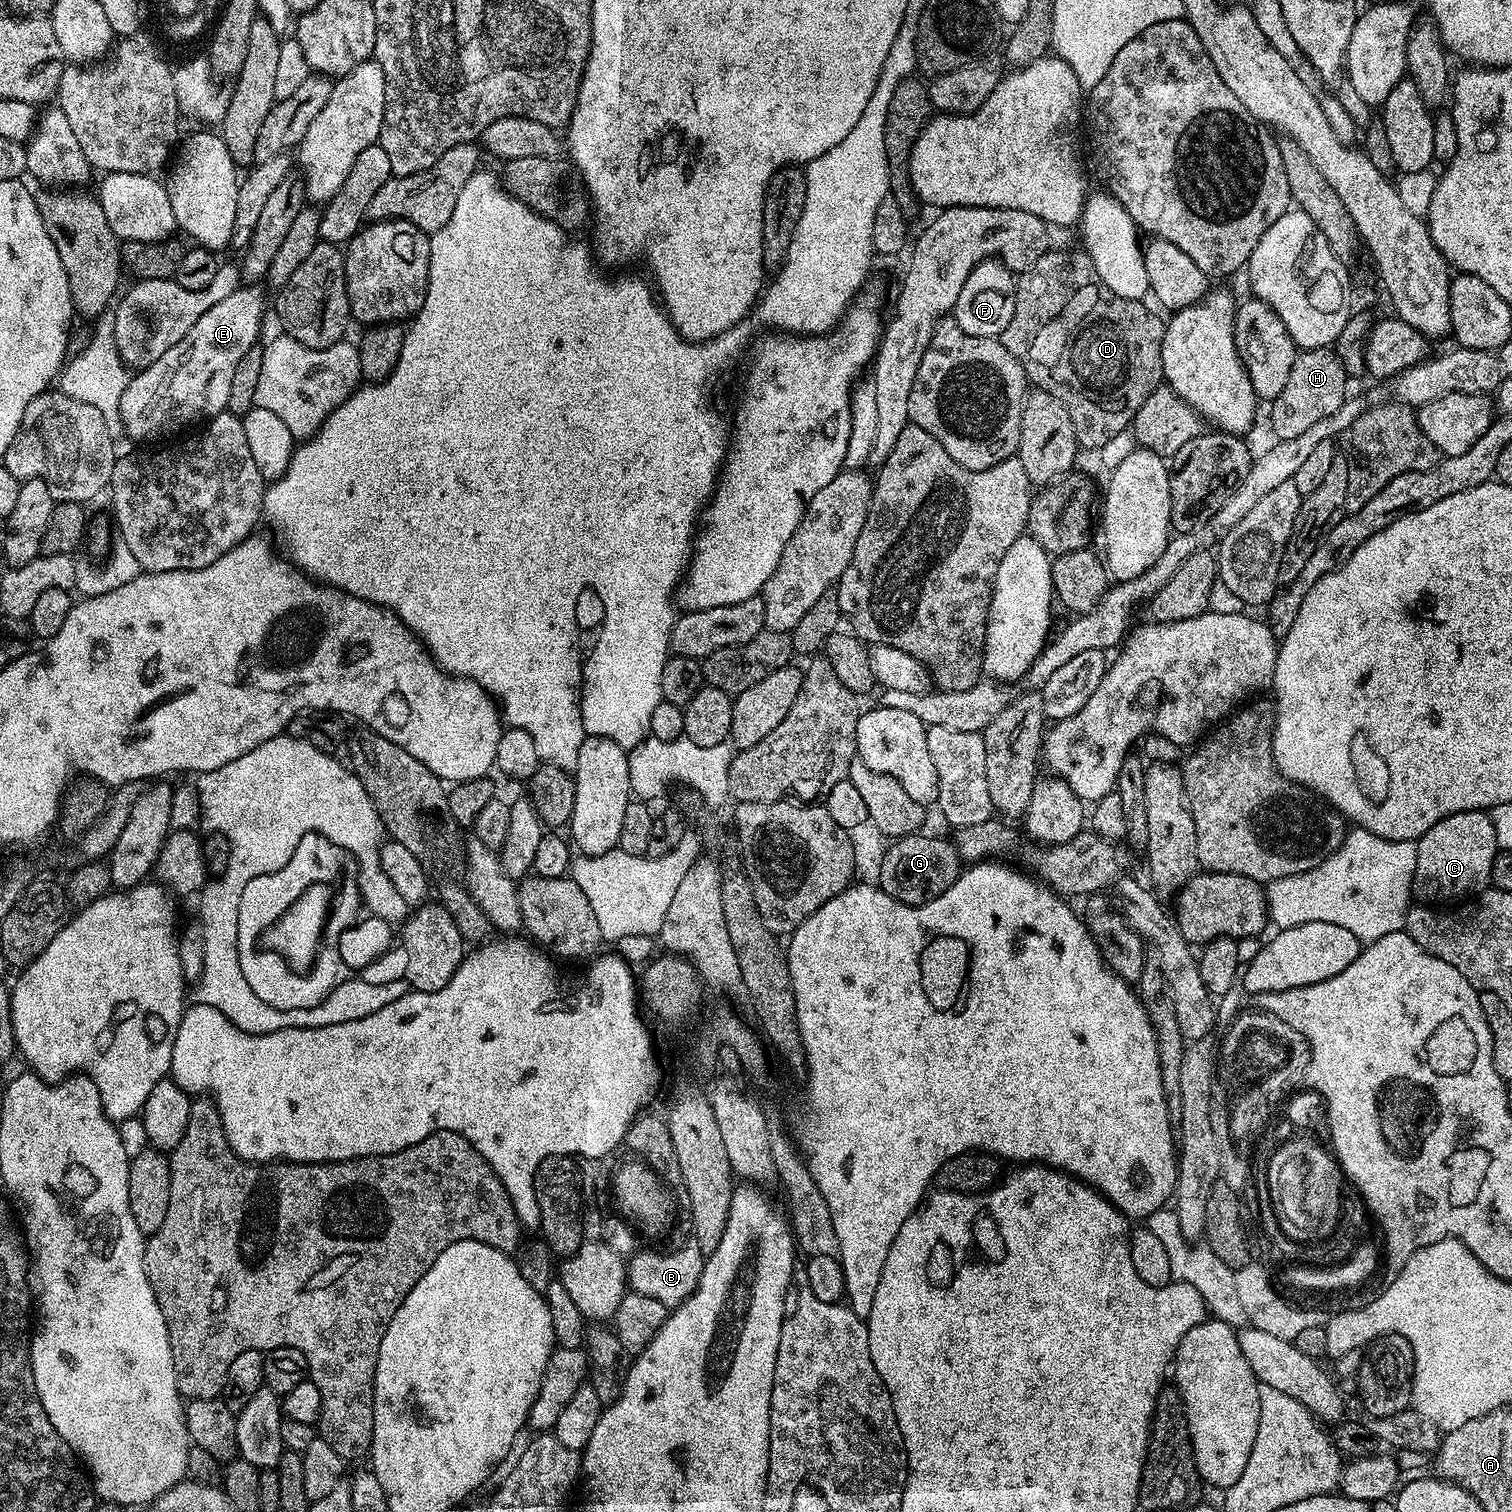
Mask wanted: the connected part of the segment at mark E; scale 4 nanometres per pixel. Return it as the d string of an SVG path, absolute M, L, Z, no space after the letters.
M242 286L230 294L230 298L222 298L218 306L210 306L194 327L190 334L182 338L158 362L139 369L129 379L124 387L122 402L120 403L120 421L124 427L123 435L132 440L144 440L140 442L156 442L159 436L168 436L171 432L179 430L183 424L192 424L195 420L207 422L219 412L227 409L227 399L230 397L230 382L233 381L235 366L243 357L246 350L257 344L260 337L260 319L264 316L264 292L260 286Z

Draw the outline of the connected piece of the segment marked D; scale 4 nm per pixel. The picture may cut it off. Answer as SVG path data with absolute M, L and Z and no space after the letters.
M1049 250L1046 254L1042 254L1042 258L1038 258L1038 262L1034 262L1030 271L1023 273L1016 281L1014 318L1010 318L1010 326L1006 326L1006 330L999 336L999 340L1006 346L1006 350L1010 350L1010 354L1014 354L1014 358L1018 358L1029 381L1039 391L1054 394L1054 398L1058 398L1058 402L1062 402L1062 406L1066 406L1066 414L1070 414L1070 422L1074 422L1076 442L1081 449L1098 450L1102 446L1106 446L1106 442L1110 442L1110 438L1114 438L1114 434L1129 431L1132 427L1132 419L1138 414L1138 410L1142 410L1142 402L1146 402L1146 398L1150 398L1150 394L1154 394L1154 390L1161 387L1164 378L1162 338L1166 320L1159 311L1151 312L1146 305L1144 300L1131 300L1114 294L1114 290L1110 290L1110 286L1106 286L1106 282L1102 282L1098 270L1094 270L1094 262L1083 250L1077 250L1077 252Z

